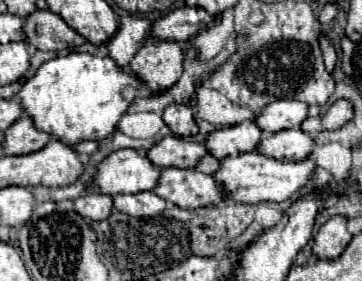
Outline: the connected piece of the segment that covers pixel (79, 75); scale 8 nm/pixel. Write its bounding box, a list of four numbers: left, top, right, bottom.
[17,53,143,145]

